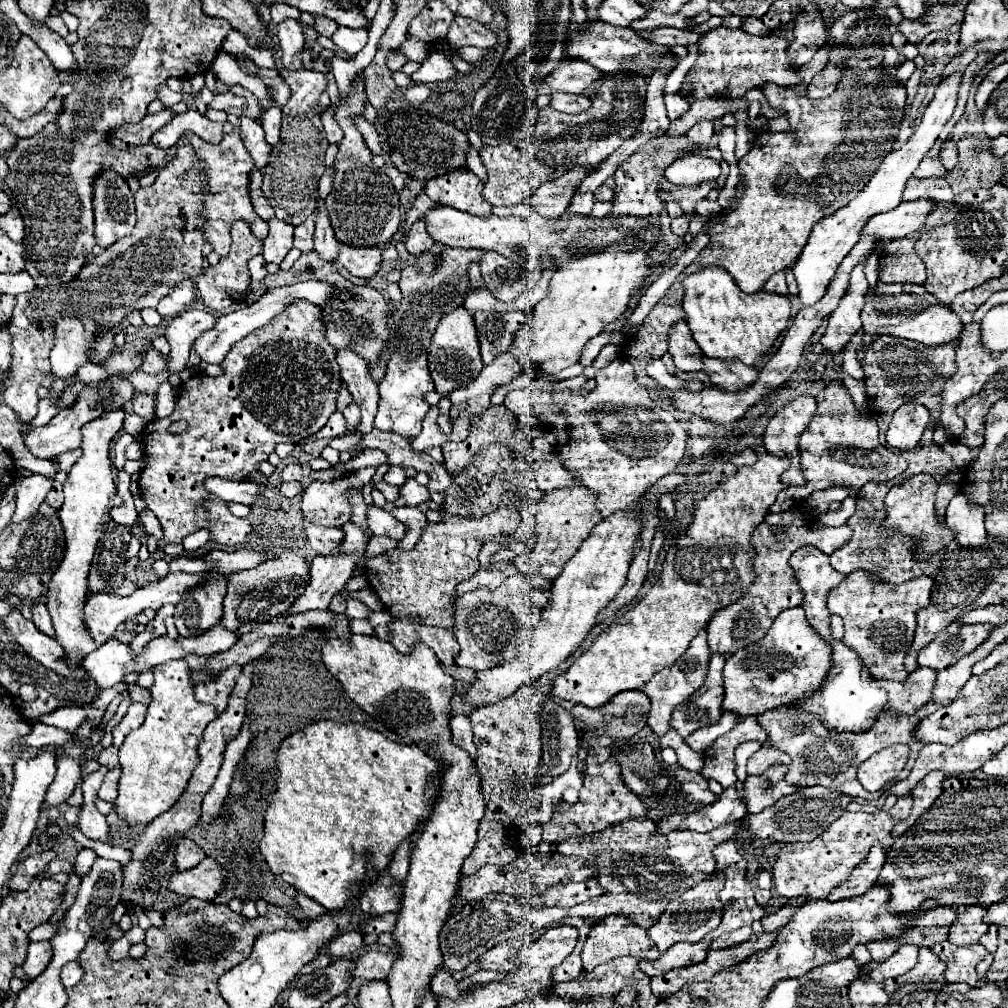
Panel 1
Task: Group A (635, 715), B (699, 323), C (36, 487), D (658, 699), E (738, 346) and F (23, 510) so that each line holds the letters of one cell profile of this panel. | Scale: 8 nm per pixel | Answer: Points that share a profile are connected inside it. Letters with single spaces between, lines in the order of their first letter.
A
B E
C F
D

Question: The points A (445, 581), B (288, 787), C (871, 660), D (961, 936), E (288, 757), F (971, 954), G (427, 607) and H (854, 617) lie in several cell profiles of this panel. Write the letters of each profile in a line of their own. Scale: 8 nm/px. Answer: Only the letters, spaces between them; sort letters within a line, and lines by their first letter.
A G
B E
C H
D
F

